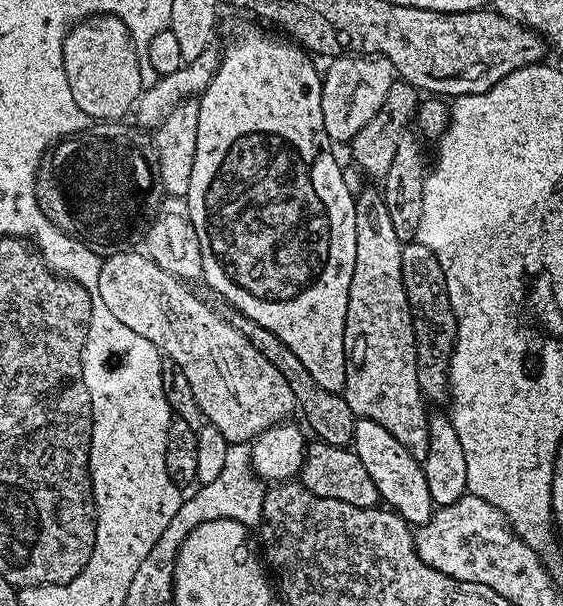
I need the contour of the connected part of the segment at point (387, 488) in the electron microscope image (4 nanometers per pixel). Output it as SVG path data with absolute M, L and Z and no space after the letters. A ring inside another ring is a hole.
M363 420L356 423L351 449L355 450L358 460L362 460L366 472L370 472L370 480L374 480L374 488L378 488L380 501L387 509L393 510L413 528L424 526L426 520L430 520L434 505L421 459L402 448L402 444L398 444L398 440L394 440L394 436L382 428L382 424Z

